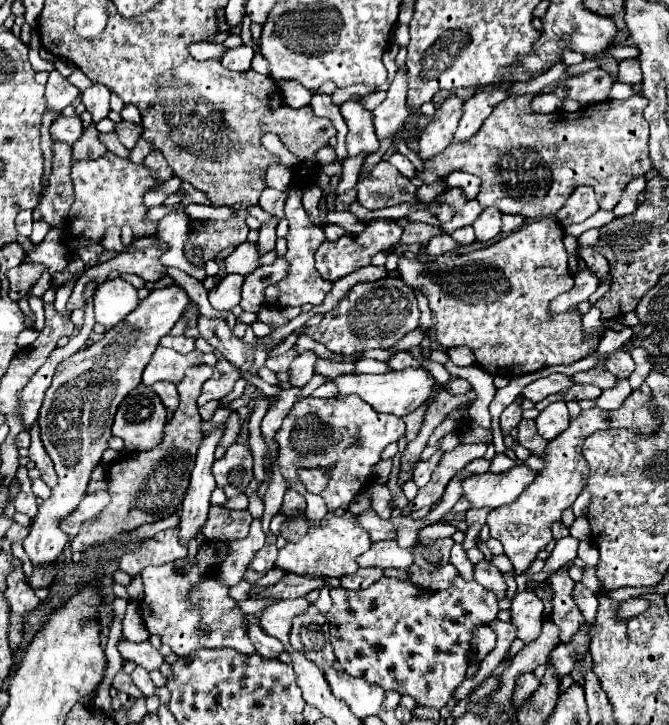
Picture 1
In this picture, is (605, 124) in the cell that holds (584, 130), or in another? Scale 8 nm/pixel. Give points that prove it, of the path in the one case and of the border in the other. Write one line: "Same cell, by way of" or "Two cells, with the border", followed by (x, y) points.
Same cell, by way of (597, 136)

